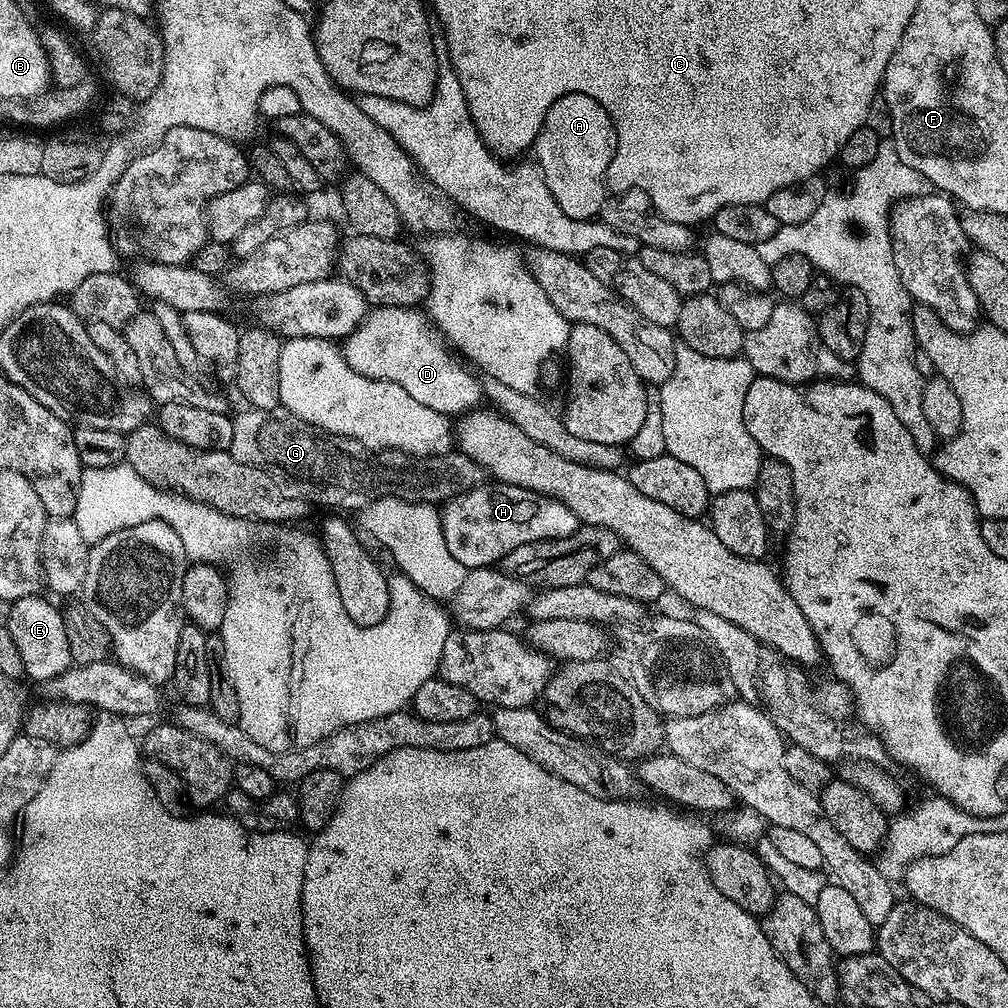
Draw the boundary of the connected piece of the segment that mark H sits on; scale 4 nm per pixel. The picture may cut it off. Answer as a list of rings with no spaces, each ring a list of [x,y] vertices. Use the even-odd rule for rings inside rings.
[[[485,482],[445,500],[440,513],[446,547],[469,570],[495,565],[510,550],[530,542],[557,540],[574,534],[581,522],[564,504],[513,484]]]

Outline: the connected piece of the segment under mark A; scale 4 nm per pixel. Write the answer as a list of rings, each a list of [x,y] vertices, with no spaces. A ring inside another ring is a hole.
[[[586,94],[564,95],[557,102],[551,104],[547,111],[543,126],[540,127],[532,147],[532,154],[536,156],[536,166],[546,182],[547,189],[553,194],[555,201],[562,208],[562,212],[571,220],[582,221],[595,219],[608,196],[608,172],[610,162],[616,156],[618,142],[616,124],[605,107],[594,98]]]

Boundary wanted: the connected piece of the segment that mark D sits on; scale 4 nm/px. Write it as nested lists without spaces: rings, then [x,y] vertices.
[[[373,307],[343,341],[342,351],[346,362],[358,374],[382,382],[394,382],[417,402],[422,402],[422,406],[430,406],[430,410],[438,410],[449,418],[481,403],[481,381],[475,380],[467,372],[469,369],[441,343],[429,317],[416,308]]]

